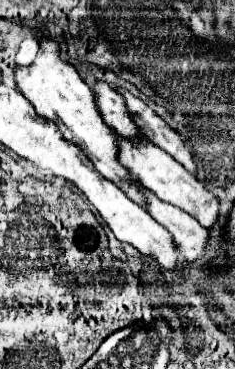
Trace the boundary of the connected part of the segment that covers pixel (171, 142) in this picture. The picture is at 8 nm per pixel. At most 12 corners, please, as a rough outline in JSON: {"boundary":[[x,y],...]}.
{"boundary":[[124,87],[126,99],[144,137],[170,153],[194,175],[196,165],[182,137],[142,99]]}

